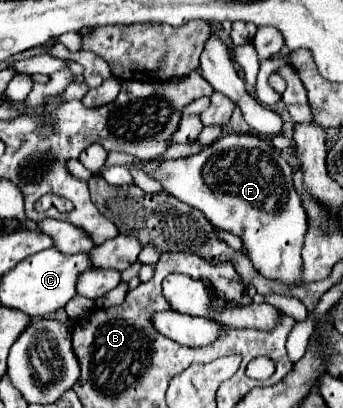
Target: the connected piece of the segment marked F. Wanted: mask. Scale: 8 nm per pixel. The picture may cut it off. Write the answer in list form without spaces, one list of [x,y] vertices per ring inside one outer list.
[[[248,133],[224,135],[196,155],[174,159],[174,161],[148,163],[140,167],[152,177],[156,177],[158,181],[162,181],[162,187],[170,191],[176,199],[188,203],[190,207],[200,209],[216,229],[224,229],[238,235],[244,241],[246,255],[250,257],[254,269],[260,275],[272,281],[286,283],[290,287],[302,285],[300,253],[304,247],[304,235],[308,233],[308,217],[304,215],[302,199],[292,183],[292,167],[288,165],[288,161],[282,161],[280,153],[268,141]]]

